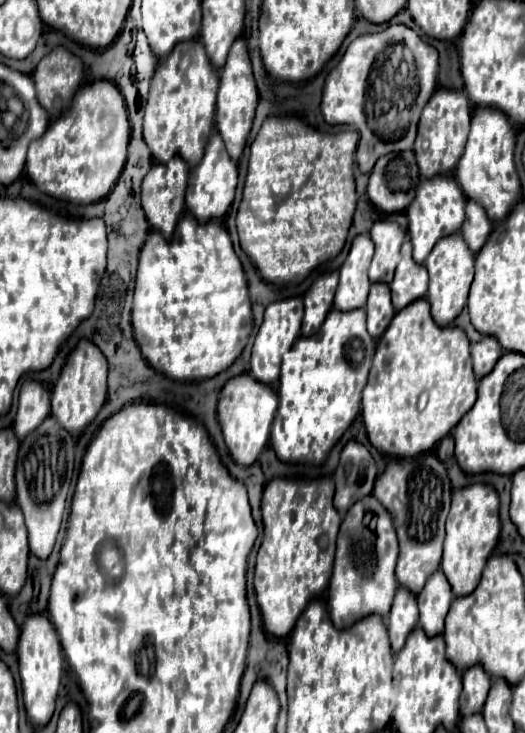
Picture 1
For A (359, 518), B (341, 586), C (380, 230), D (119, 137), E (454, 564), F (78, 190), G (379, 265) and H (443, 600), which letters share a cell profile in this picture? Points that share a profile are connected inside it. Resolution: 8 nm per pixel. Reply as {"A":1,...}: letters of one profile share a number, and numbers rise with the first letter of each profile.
{"A":1,"B":1,"C":2,"D":3,"E":4,"F":3,"G":2,"H":5}

